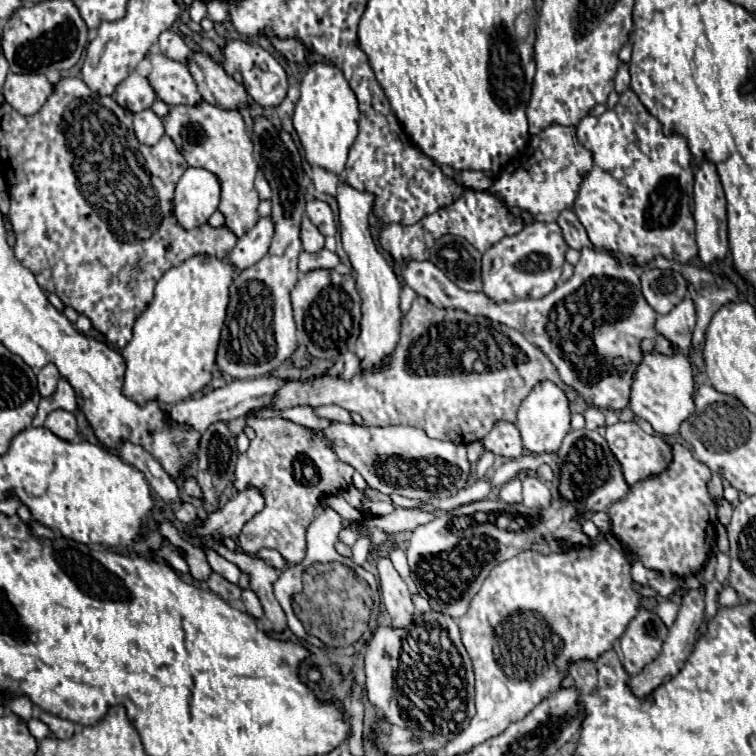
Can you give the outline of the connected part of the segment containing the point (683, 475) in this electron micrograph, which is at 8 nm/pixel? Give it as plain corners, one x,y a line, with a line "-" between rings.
668,441
668,445
672,447
672,463
668,469
632,485
626,499
608,507
608,517
612,533
644,567
656,569
662,575
674,573
686,577
698,573
712,553
712,547
706,543
708,523
716,521
716,503
706,489
712,471
694,459
686,445
676,441

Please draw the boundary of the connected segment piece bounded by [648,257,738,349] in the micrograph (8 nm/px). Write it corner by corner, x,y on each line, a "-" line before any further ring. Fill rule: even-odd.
656,257
648,267
660,267
660,269
676,269
688,279
688,293
692,301
696,303
696,329
692,335
692,345
690,349
696,349
704,341
704,333
708,329
708,323
712,315
726,303
736,299
736,287
728,279
718,279
714,277
708,269
692,267
692,265
680,265
672,263
664,257

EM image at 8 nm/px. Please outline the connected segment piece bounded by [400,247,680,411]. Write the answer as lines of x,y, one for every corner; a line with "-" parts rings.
584,247
580,253
582,255
580,255
580,261
576,263
572,279
558,285
544,299
536,299
536,301
516,301
516,303
500,303
500,305
488,303
488,299
484,299
484,295
480,295
480,293
460,291
460,287
456,287
444,275
444,271
440,271
430,261
414,261
414,259
406,261
404,267
400,269
400,273
408,287
412,287
418,295
426,297
428,301
436,303
438,307
452,307
452,309
468,311
470,315
484,315
506,327
518,329
532,345
536,345
554,363
554,367
560,373
562,383
566,387
570,387
580,399
584,399
588,405
598,407
598,409
620,411
620,409
628,407
628,403
630,403
632,379
642,361
640,343
644,339
652,339
654,353
660,353
660,355
674,355
674,353
680,353
680,349
676,349
664,335
660,335
654,329
654,321
656,321
658,313
646,303
646,299
640,291
640,277
634,267
622,265
616,257
602,253
602,251
594,251
590,247

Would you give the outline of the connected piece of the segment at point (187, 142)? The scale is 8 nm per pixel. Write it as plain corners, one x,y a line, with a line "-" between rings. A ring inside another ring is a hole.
206,101
196,105
170,105
168,115
164,117
166,135
176,143
180,153
186,157
190,167
204,167
212,171
222,185
220,211
226,217
226,225
234,231
236,237
252,229
258,221
258,195
254,189
254,177
258,173
256,161
252,159
252,141
244,129
240,111
220,109

